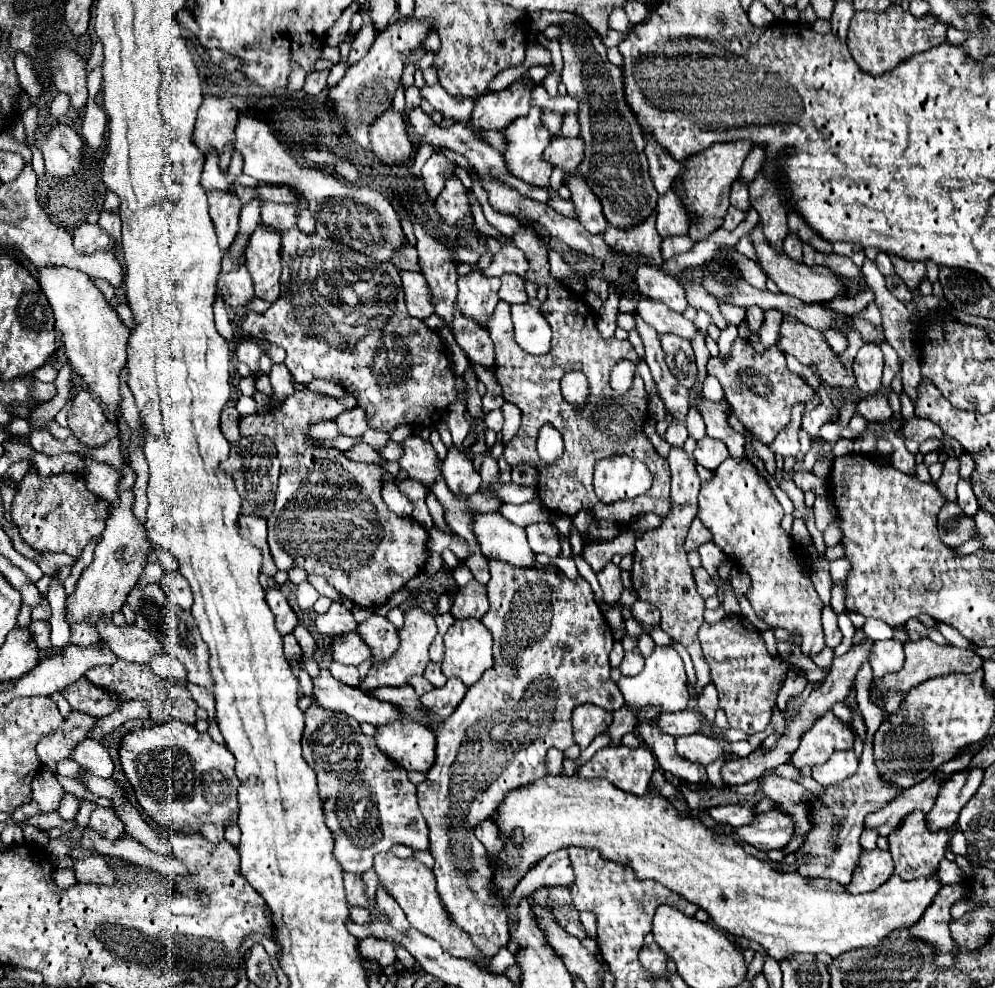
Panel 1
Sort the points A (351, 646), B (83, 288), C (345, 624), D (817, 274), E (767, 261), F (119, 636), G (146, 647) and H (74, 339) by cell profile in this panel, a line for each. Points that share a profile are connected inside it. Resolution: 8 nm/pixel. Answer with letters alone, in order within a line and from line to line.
A
B H
C
D E
F G

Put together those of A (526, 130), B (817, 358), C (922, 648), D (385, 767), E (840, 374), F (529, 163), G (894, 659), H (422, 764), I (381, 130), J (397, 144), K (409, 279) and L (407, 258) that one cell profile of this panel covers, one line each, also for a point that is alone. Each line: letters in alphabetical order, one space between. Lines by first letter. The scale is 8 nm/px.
A F
B E
C
D
G
H
I J
K
L

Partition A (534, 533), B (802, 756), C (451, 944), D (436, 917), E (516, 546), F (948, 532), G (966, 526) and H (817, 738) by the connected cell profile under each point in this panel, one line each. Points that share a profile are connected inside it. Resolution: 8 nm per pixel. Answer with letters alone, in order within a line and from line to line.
A
B H
C D
E
F G

